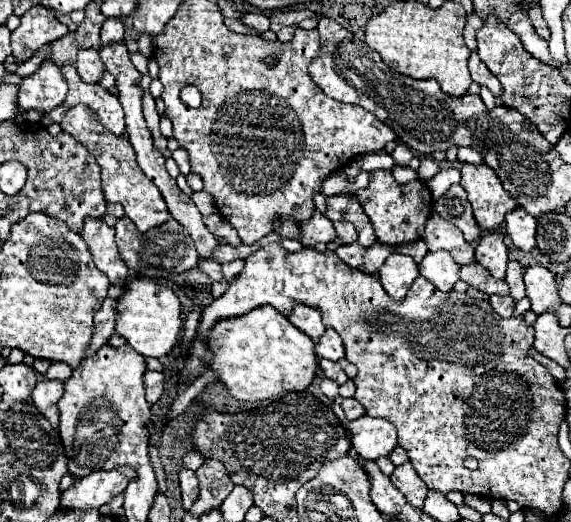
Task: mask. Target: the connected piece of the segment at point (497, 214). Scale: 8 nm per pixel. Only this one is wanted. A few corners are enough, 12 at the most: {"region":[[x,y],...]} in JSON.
{"region":[[465,163],[461,185],[483,229],[517,207],[485,163]]}

